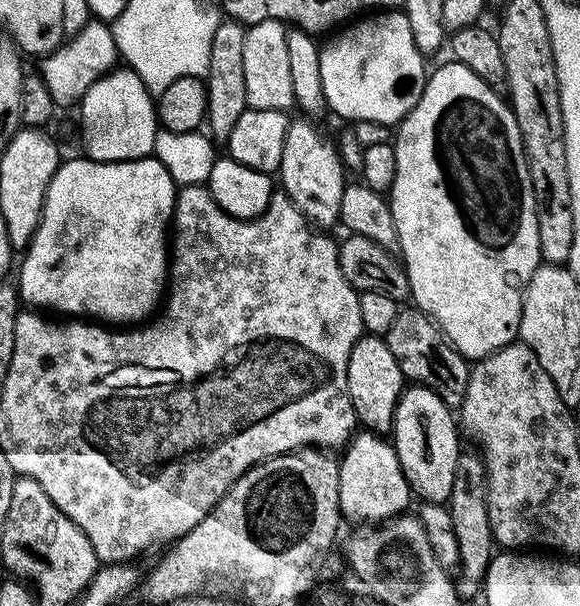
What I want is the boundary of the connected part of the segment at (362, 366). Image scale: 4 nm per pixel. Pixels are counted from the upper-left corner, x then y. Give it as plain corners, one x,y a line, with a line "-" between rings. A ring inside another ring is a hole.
362,333
355,348
351,348
351,356
347,360
347,392
351,396
358,423
368,433
392,435
395,408
406,386
407,380
403,372
399,372
399,364
391,348
387,348
384,337
380,334

